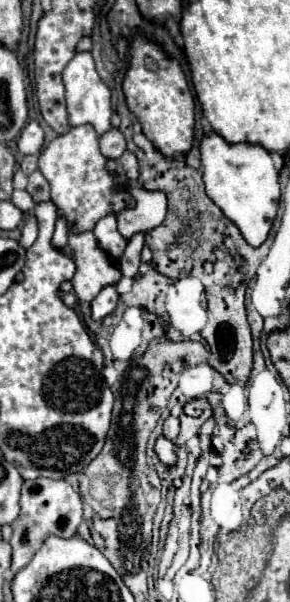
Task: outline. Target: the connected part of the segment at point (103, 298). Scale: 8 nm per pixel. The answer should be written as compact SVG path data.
M105 286L95 300L91 302L91 312L93 312L93 320L103 320L107 314L111 314L117 306L119 294L115 292L115 286Z

